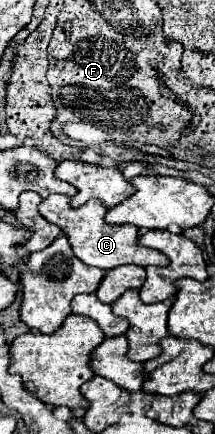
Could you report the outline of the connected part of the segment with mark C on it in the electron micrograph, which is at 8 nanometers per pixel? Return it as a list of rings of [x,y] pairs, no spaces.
[[[49,195],[47,199],[41,201],[39,213],[47,221],[61,227],[61,231],[69,237],[73,253],[85,265],[93,265],[93,267],[107,271],[107,269],[113,269],[113,267],[119,267],[119,265],[125,265],[125,263],[133,263],[133,265],[139,265],[139,267],[149,267],[149,265],[165,267],[169,263],[169,259],[163,253],[137,245],[139,229],[135,225],[109,225],[109,223],[105,223],[107,209],[97,199],[91,199],[91,203],[79,207],[79,209],[71,209],[69,197]]]

